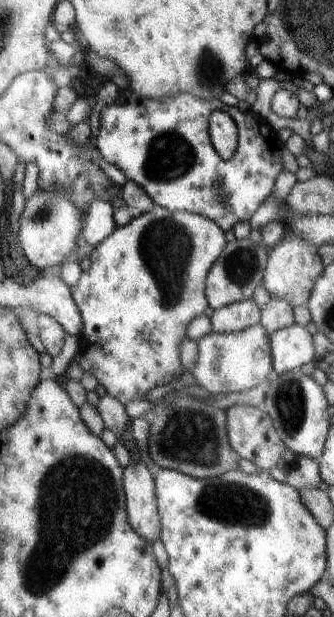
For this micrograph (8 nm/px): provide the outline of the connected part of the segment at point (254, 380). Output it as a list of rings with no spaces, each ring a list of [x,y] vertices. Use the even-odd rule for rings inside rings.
[[[261,324],[230,334],[210,332],[195,342],[198,346],[198,356],[188,372],[193,375],[197,385],[213,395],[241,393],[264,386],[274,374],[269,332]]]

